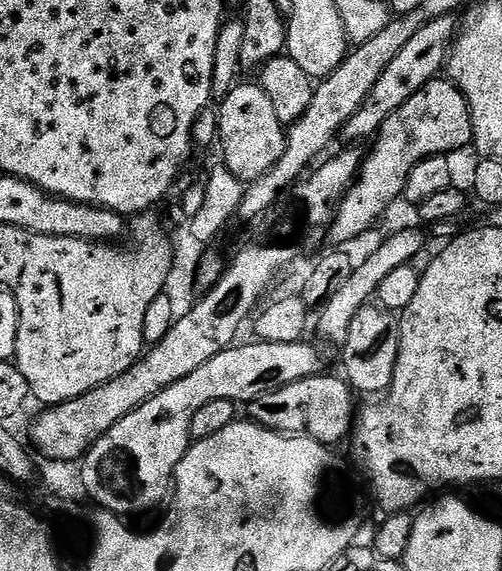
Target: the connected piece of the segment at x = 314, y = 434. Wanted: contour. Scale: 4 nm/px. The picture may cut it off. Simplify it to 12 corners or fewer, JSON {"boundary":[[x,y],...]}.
{"boundary":[[340,376],[299,379],[248,402],[248,420],[337,447],[355,424]]}

